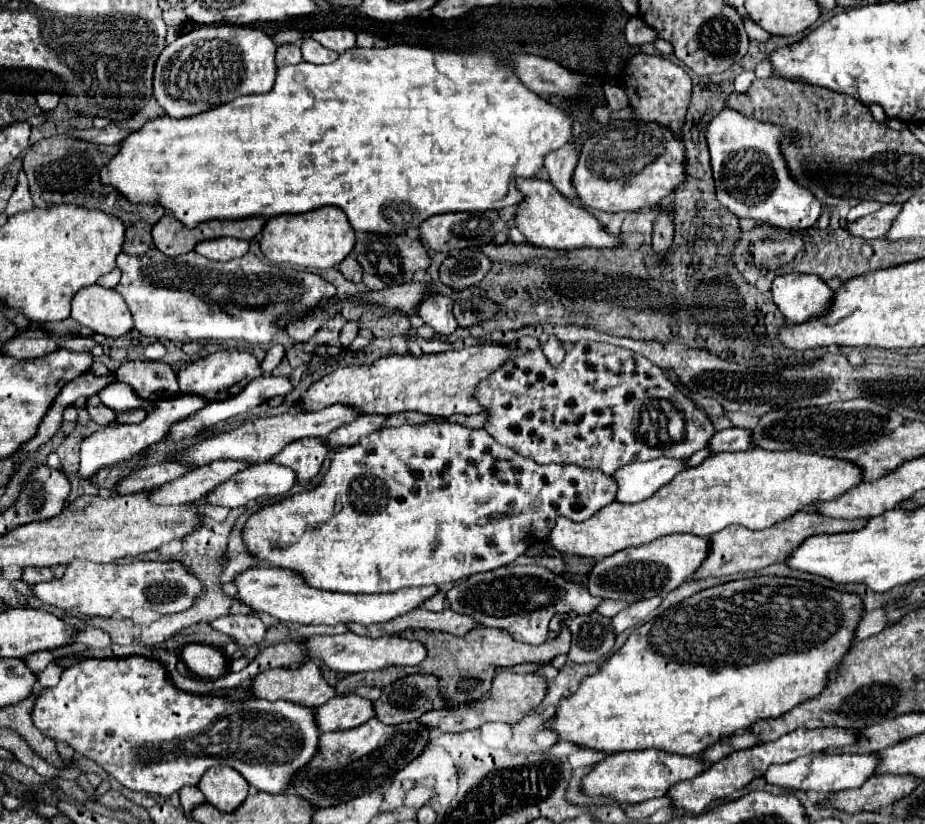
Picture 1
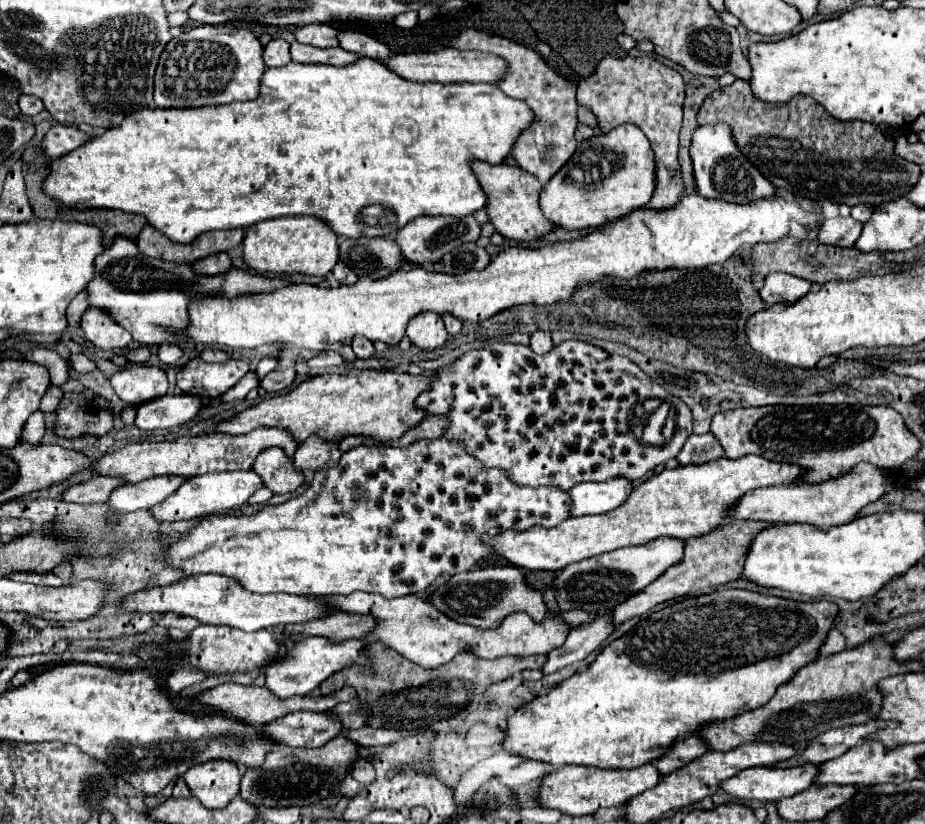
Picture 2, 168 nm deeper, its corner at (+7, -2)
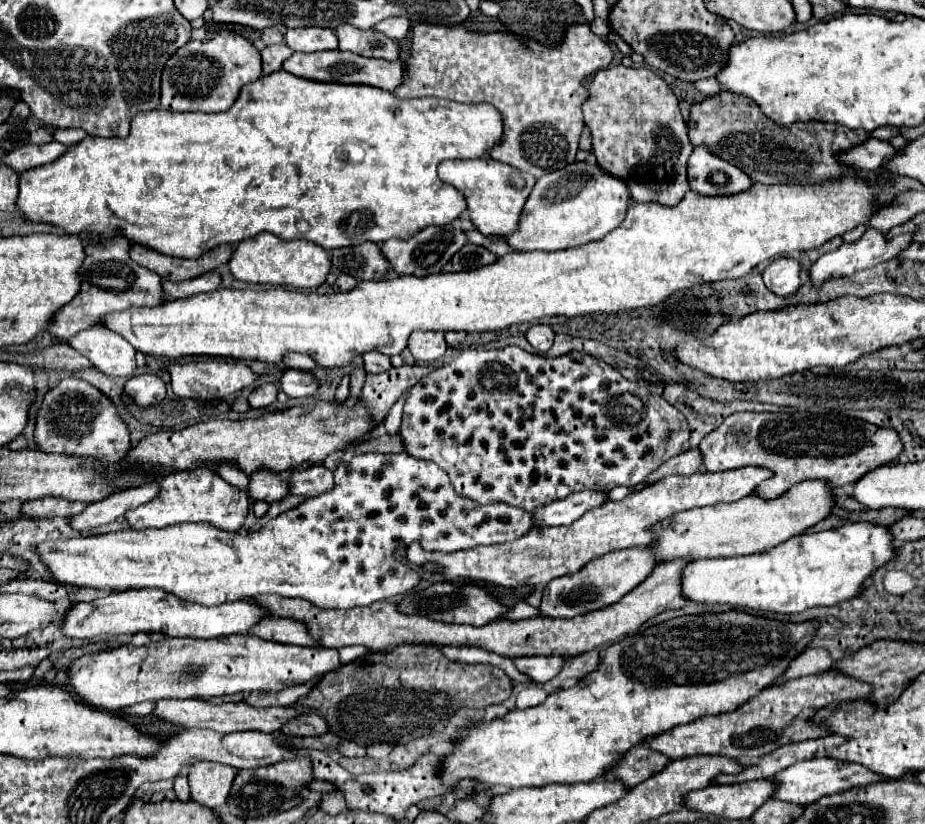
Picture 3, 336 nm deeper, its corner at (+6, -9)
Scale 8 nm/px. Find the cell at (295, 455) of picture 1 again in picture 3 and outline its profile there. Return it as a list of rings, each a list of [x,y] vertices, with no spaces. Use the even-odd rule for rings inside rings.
[[[257,472],[249,482],[249,494],[253,500],[273,504],[289,494],[289,484],[271,472]]]

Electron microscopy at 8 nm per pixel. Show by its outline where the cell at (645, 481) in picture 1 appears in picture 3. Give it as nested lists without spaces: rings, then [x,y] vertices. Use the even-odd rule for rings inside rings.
[[[581,490],[569,494],[565,500],[553,500],[553,504],[545,504],[533,510],[533,526],[567,526],[579,520],[587,510],[603,504],[607,500],[601,490]]]

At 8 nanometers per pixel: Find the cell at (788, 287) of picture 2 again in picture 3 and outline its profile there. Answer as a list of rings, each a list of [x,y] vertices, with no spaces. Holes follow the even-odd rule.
[[[783,256],[783,258],[773,260],[763,270],[763,282],[771,292],[787,298],[787,296],[795,294],[795,290],[799,288],[799,284],[801,284],[799,274],[801,274],[799,262],[789,256]]]

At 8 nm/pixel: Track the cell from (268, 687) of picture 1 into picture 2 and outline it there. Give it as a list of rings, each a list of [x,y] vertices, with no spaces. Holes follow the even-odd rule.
[[[224,683],[218,685],[202,695],[198,695],[198,699],[206,705],[212,705],[216,709],[220,709],[222,713],[228,713],[236,719],[244,719],[248,723],[254,725],[266,725],[268,721],[274,721],[276,717],[284,717],[288,713],[296,713],[296,711],[326,711],[326,709],[334,709],[338,703],[342,701],[352,701],[356,699],[356,689],[352,687],[342,687],[340,691],[328,695],[328,697],[310,697],[310,695],[296,695],[296,697],[288,697],[288,699],[280,699],[276,697],[272,691],[268,691],[268,687],[256,687],[256,685],[238,685],[238,683]]]

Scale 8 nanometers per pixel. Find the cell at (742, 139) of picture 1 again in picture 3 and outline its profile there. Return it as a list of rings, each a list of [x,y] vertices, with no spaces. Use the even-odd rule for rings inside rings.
[[[697,146],[687,162],[687,180],[693,192],[705,196],[729,196],[751,188],[749,176],[737,166],[719,160],[705,146]]]

